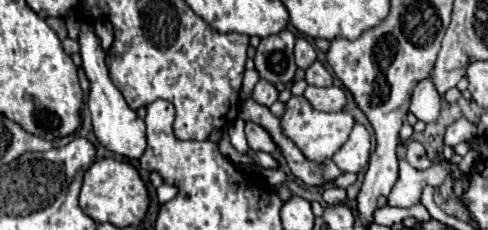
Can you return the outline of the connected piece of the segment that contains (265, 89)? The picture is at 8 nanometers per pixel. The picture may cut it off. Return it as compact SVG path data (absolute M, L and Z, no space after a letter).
M260 80L256 86L254 86L254 92L252 92L252 98L262 104L262 106L272 106L276 100L278 100L278 90L268 84L266 80Z

